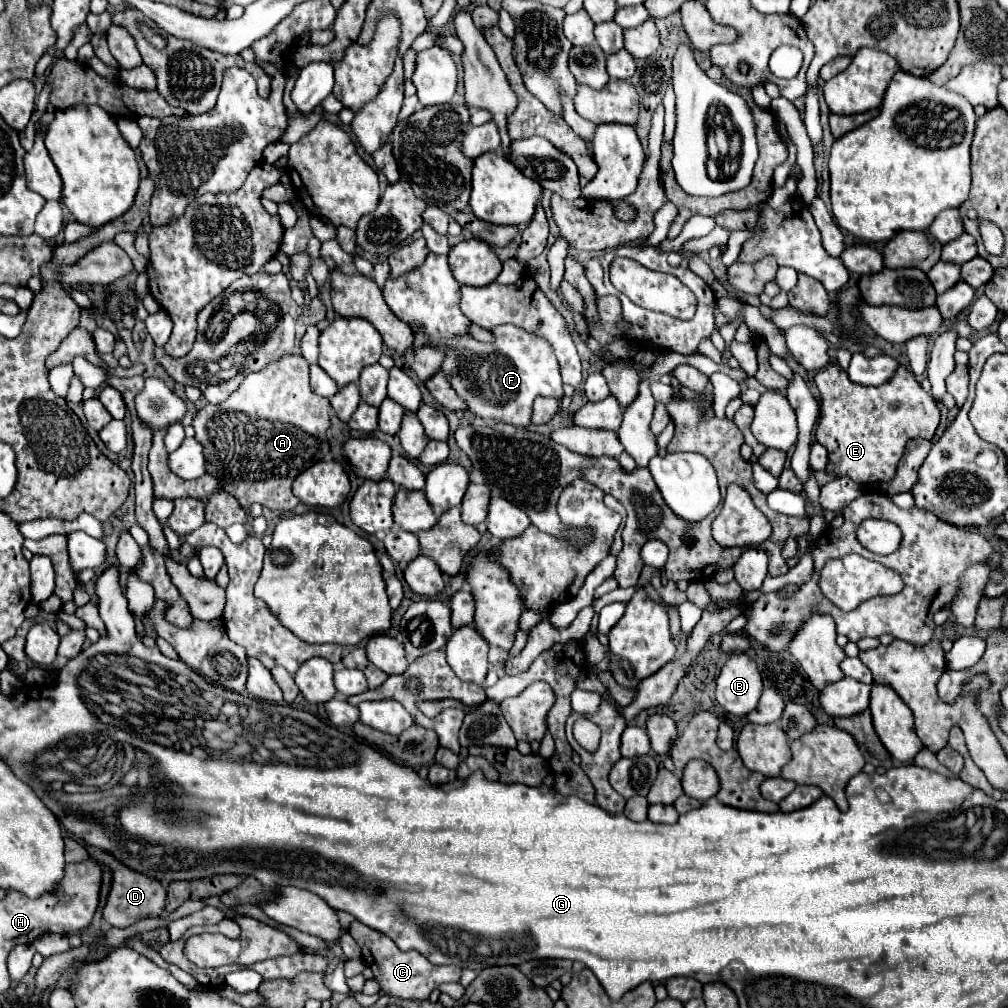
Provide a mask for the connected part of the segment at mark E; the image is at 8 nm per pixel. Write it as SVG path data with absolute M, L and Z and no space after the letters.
M830 364L814 376L814 384L820 392L816 440L828 448L830 458L826 472L848 476L858 484L890 482L906 442L916 436L932 438L940 422L936 400L922 390L906 366L898 366L896 374L882 386L858 386L848 382L848 374L838 364Z

